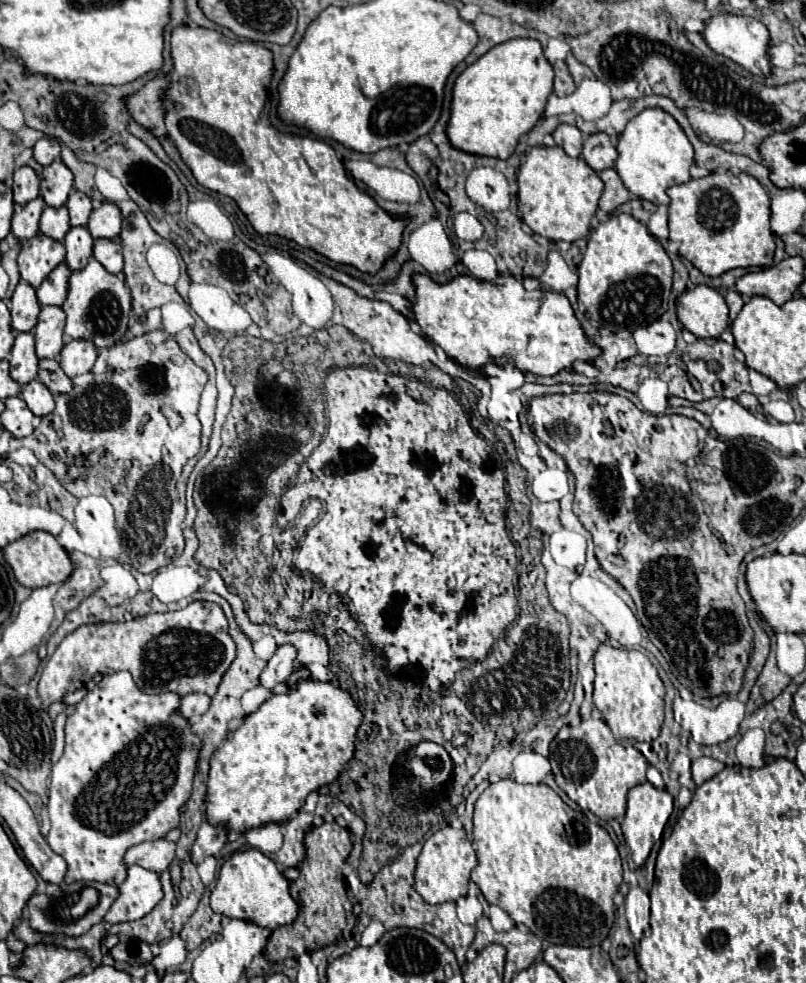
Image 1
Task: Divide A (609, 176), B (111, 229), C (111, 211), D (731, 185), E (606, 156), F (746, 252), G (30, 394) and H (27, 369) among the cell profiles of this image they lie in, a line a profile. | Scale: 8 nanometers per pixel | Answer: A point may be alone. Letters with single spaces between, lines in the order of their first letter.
A
B C
D F
E
G
H

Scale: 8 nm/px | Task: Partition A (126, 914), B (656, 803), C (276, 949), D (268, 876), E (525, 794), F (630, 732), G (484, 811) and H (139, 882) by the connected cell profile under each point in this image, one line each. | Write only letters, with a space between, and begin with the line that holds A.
A H
B
C
D
E G
F

